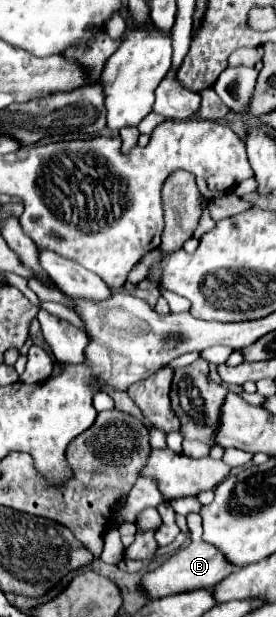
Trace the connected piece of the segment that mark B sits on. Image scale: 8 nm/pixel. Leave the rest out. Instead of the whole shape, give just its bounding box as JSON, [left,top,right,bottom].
[139,512,233,600]

